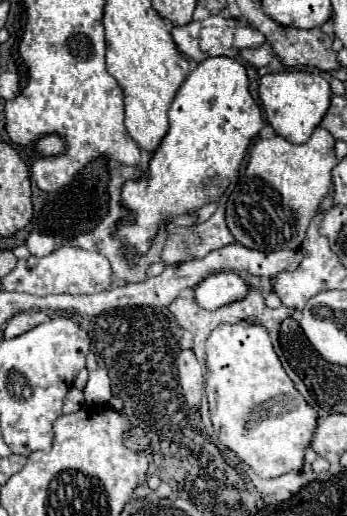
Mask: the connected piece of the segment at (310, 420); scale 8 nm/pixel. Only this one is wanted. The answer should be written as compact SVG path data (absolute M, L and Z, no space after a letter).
M222 324L214 328L206 340L206 364L206 396L210 406L210 420L218 440L262 478L278 478L282 474L302 470L304 450L308 448L316 430L318 412L308 406L302 394L294 388L272 348L266 328L258 324Z

